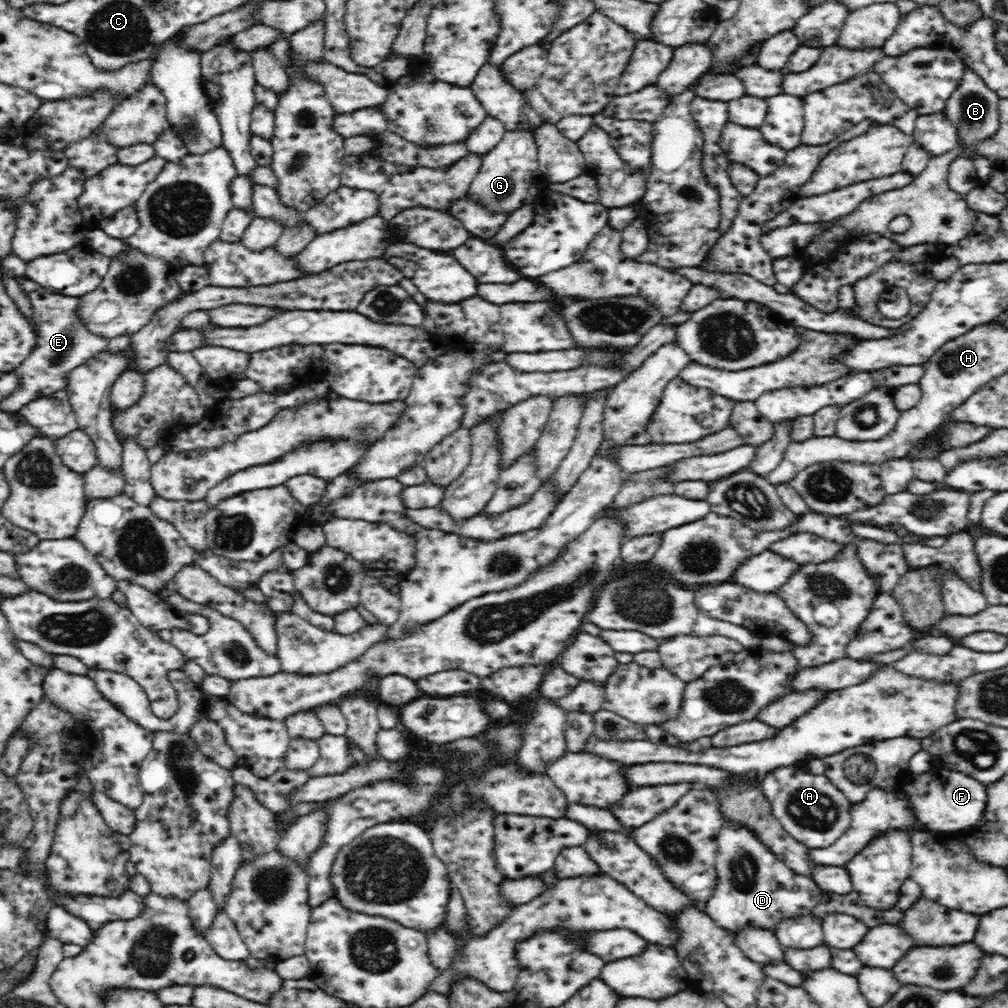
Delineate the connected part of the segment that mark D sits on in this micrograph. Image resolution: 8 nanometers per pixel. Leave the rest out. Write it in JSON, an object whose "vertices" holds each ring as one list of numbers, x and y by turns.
{"vertices":[[724,820,716,839,717,881,704,911,720,928,733,934,750,924,754,928,774,931,774,926,784,918,812,915,814,906,820,902,820,888,810,877,796,874,778,861,775,854,758,839,758,835,754,835,754,831]]}

